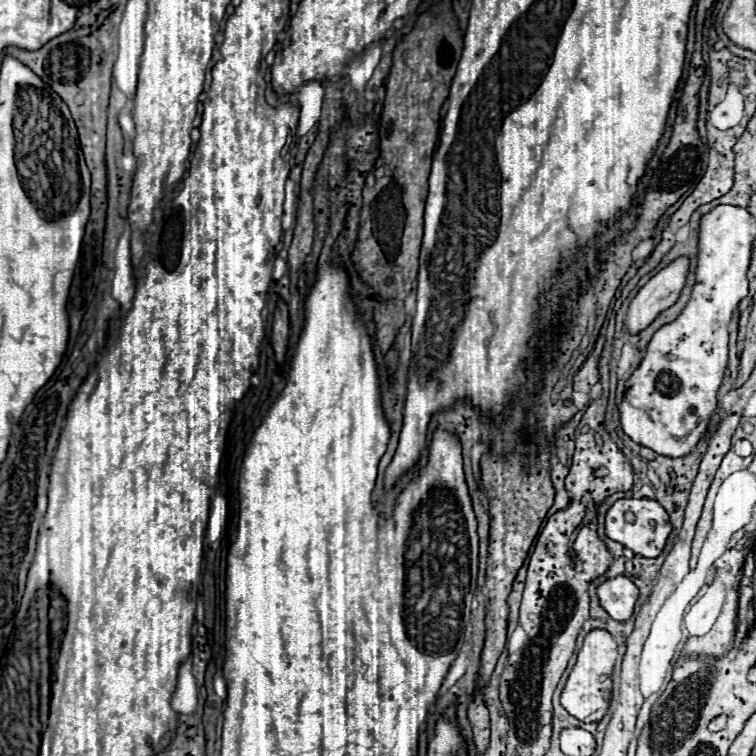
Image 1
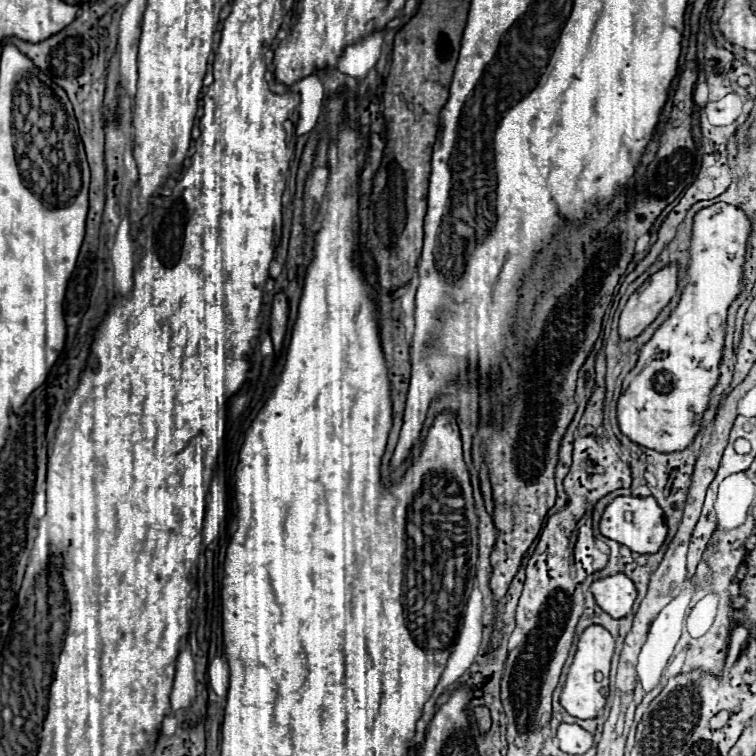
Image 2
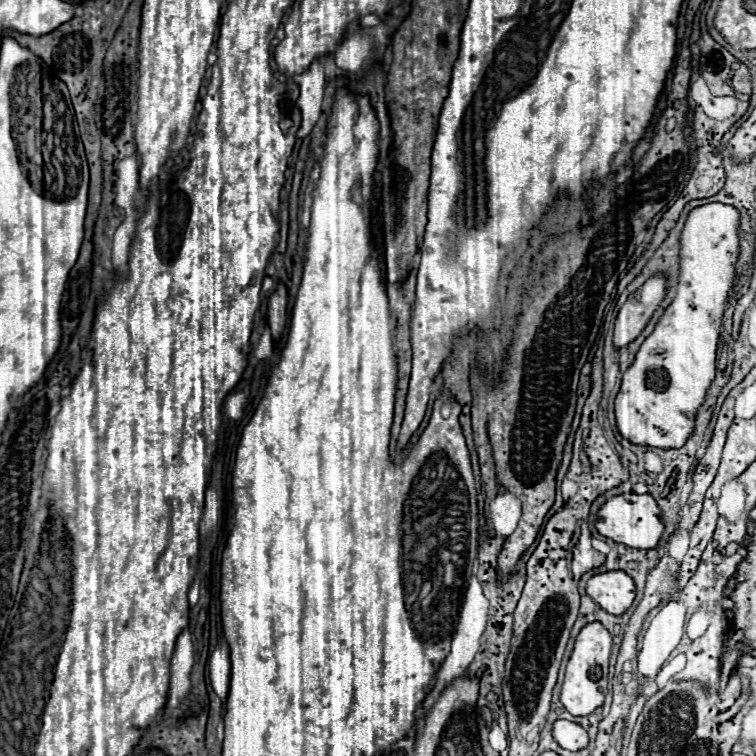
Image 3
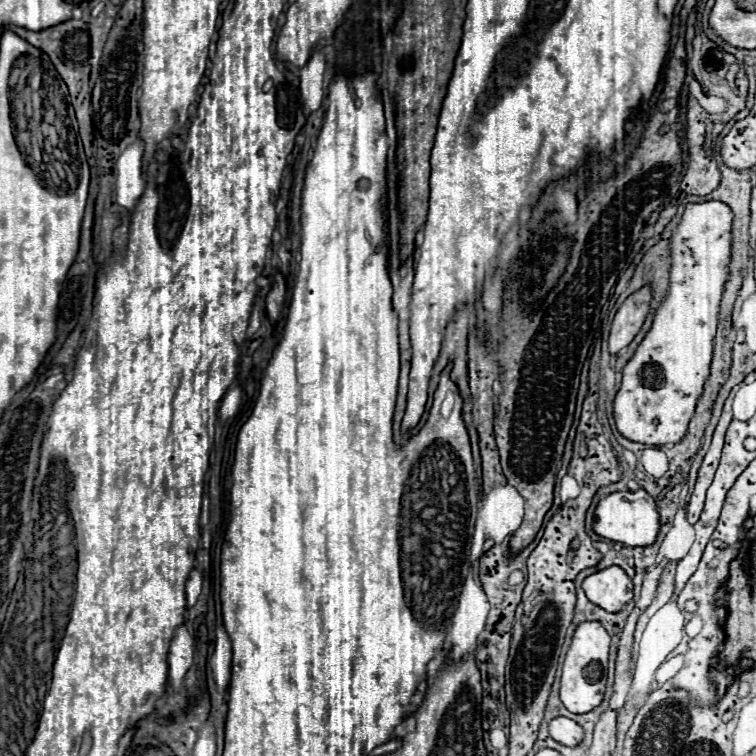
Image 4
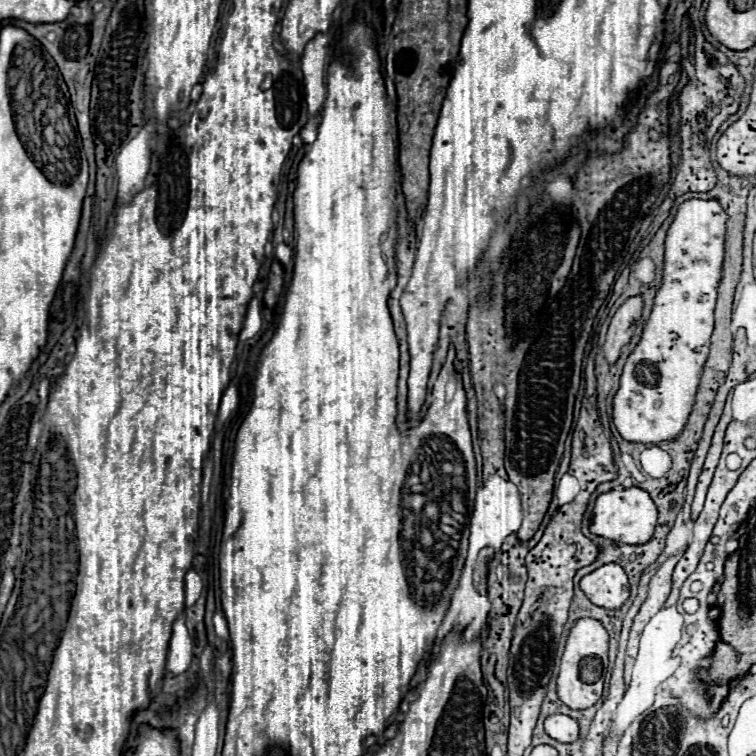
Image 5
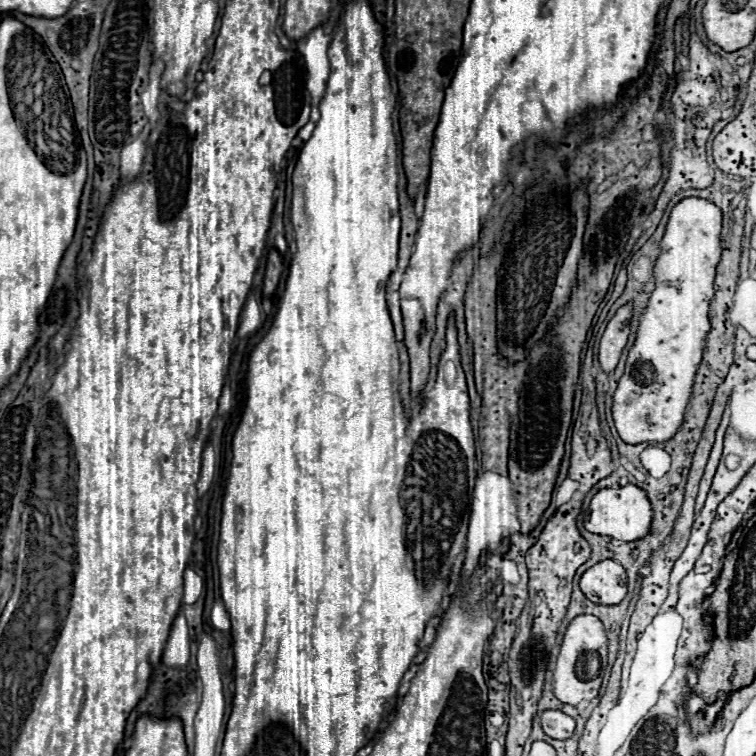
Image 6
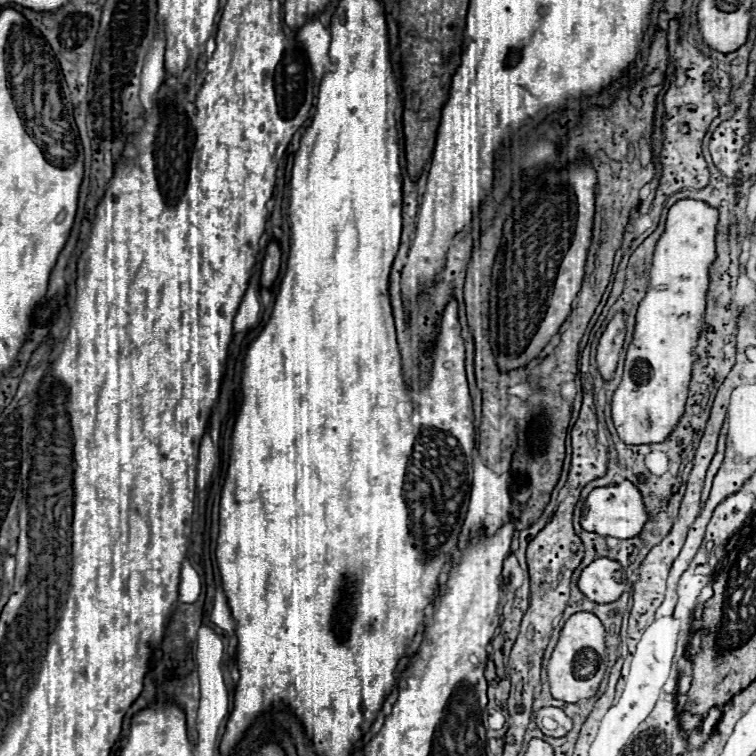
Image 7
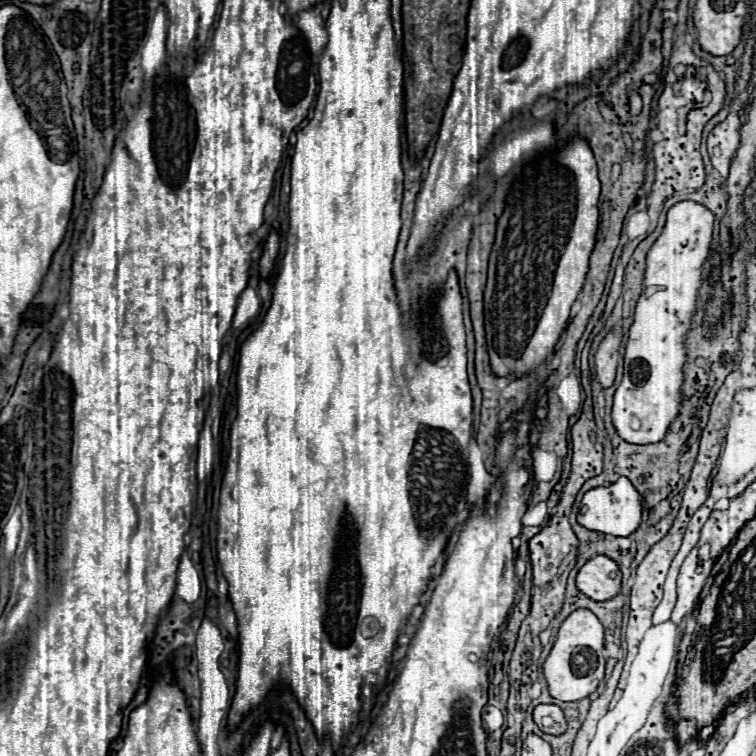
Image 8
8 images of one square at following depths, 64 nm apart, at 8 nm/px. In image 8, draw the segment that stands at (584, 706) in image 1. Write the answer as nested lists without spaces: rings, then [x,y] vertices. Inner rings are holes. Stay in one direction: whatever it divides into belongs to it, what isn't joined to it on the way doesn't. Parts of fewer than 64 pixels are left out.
[[[574,610],[560,626],[556,642],[550,656],[546,658],[542,670],[550,688],[550,696],[562,702],[574,702],[590,696],[598,682],[604,678],[604,626],[590,610]]]

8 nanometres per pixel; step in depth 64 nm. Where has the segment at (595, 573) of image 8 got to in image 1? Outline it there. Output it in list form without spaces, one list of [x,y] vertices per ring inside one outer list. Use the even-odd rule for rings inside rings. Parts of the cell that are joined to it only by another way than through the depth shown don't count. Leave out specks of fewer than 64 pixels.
[[[624,576],[606,580],[602,586],[598,586],[598,598],[602,608],[618,622],[626,622],[632,618],[638,596],[638,588]]]

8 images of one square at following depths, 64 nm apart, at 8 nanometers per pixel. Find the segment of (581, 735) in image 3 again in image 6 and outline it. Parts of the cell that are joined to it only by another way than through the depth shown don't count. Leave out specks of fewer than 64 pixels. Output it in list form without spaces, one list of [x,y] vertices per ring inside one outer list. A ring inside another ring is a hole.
[[[546,710],[540,718],[542,730],[554,740],[568,740],[576,730],[576,720],[560,710]]]

